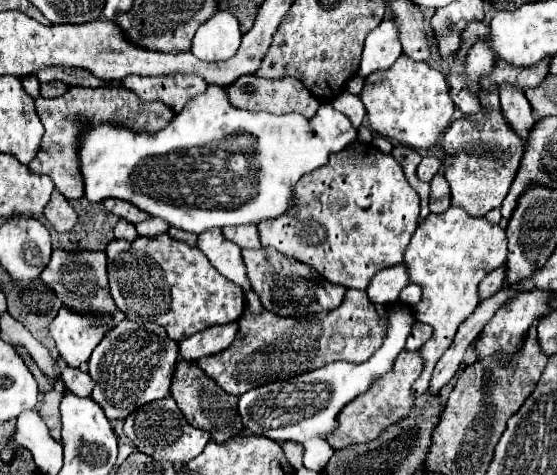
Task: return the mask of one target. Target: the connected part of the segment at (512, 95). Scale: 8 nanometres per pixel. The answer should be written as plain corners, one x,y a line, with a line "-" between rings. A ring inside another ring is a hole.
502,84
500,88
500,106
502,106
502,114
506,118
506,122
510,124
510,128
522,138
526,140
526,136
530,134
530,128
534,126
536,118
532,114
530,102
526,100
524,92
512,84

